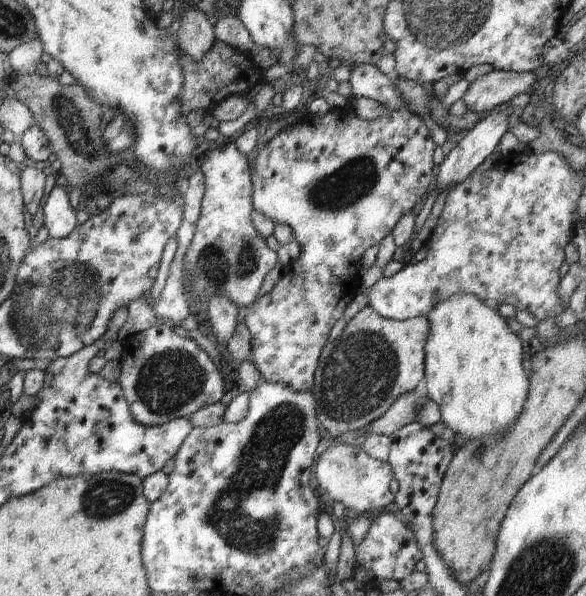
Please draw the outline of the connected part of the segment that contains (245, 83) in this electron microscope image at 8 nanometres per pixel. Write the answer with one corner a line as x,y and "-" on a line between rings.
216,42
205,53
200,62
196,62
189,54
180,55
183,74
183,85
180,101
183,103
183,115
191,111
209,114
219,102
225,99
245,96
257,83
264,82
264,74
250,59
248,53
240,52
225,42

